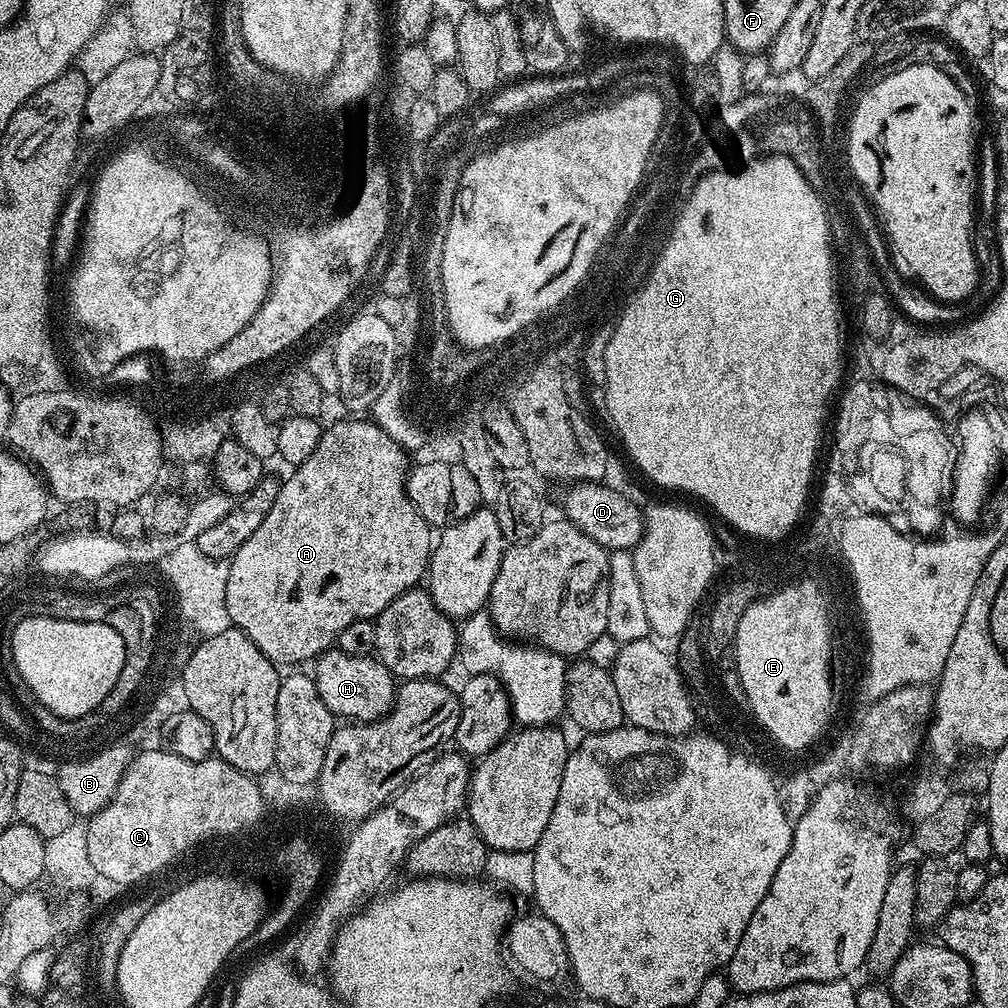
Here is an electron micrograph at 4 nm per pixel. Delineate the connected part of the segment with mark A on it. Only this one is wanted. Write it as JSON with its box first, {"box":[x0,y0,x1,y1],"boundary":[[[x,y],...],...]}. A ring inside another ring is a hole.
{"box":[225,418,434,666],"boundary":[[[347,418],[321,431],[320,441],[318,447],[314,449],[314,454],[310,454],[306,462],[295,465],[289,471],[292,473],[289,474],[288,481],[285,479],[281,483],[278,498],[274,498],[274,506],[270,506],[270,514],[262,518],[262,526],[258,526],[258,530],[254,530],[254,534],[250,534],[250,538],[246,538],[246,542],[242,542],[240,549],[230,558],[225,602],[231,627],[246,633],[254,642],[254,646],[258,646],[258,650],[262,650],[262,654],[266,654],[266,658],[270,658],[277,666],[285,666],[284,664],[300,666],[303,660],[315,661],[323,652],[327,652],[335,645],[338,634],[342,634],[342,630],[346,630],[350,622],[372,620],[379,616],[382,610],[386,610],[386,606],[390,606],[394,598],[417,587],[425,579],[428,562],[432,559],[434,529],[424,521],[422,514],[418,514],[414,502],[410,502],[408,497],[406,481],[410,471],[409,453],[377,423],[371,419],[368,419],[369,421],[360,419],[364,418]]]}

